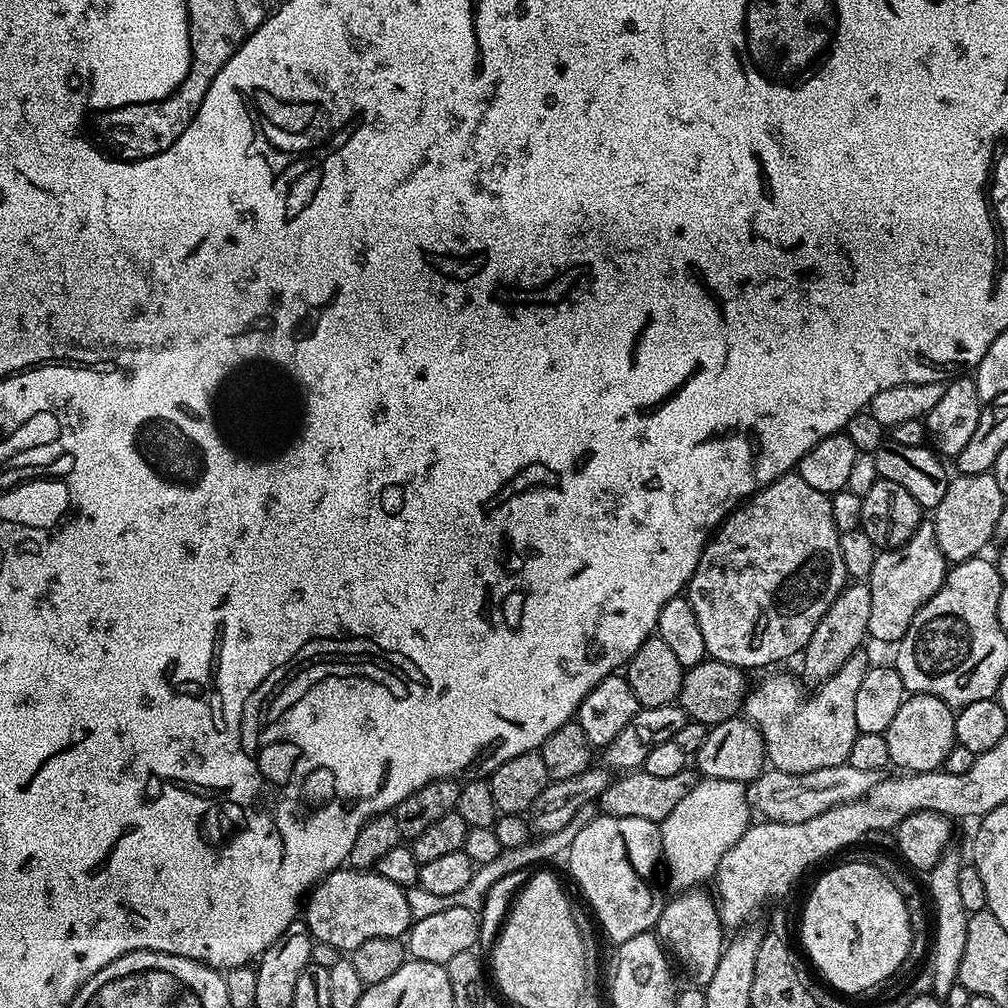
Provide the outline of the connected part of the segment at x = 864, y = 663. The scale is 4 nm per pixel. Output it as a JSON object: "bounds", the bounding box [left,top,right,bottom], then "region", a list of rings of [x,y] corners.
{"bounds":[742,652,870,774],"region":[[[855,652],[840,670],[812,690],[814,692],[809,696],[804,693],[805,685],[799,679],[796,681],[784,672],[766,677],[745,695],[742,712],[747,719],[756,722],[760,712],[776,712],[762,724],[766,760],[775,771],[806,774],[804,768],[822,770],[848,762],[850,746],[854,746],[858,734],[854,722],[854,698],[858,698],[858,686],[862,686],[862,678],[866,678],[870,667],[865,652]]]}

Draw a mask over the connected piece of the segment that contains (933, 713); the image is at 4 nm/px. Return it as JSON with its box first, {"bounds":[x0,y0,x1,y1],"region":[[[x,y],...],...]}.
{"bounds":[883,694,956,773],"region":[[[930,694],[905,695],[902,706],[898,706],[898,714],[894,714],[894,722],[883,732],[886,746],[890,746],[890,758],[897,769],[905,773],[935,772],[943,769],[950,750],[956,745],[956,712],[946,702]]]}

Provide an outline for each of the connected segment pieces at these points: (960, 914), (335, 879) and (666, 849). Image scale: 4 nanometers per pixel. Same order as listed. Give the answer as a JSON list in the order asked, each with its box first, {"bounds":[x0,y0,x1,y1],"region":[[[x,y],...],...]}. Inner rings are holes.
[{"bounds":[926,850,970,998],"region":[[[949,850],[943,852],[940,861],[926,872],[929,892],[927,895],[930,897],[931,911],[934,913],[934,939],[930,944],[930,979],[932,992],[940,998],[950,994],[950,990],[958,982],[958,961],[962,958],[962,950],[966,946],[966,926],[970,913],[966,906],[962,906],[962,897],[958,891],[958,874],[961,867],[962,859],[960,860],[959,854],[955,850]]]},{"bounds":[302,866,414,953],"region":[[[345,866],[325,876],[312,889],[306,900],[302,916],[312,933],[313,941],[329,944],[340,949],[341,953],[351,953],[353,948],[362,946],[362,942],[370,942],[370,938],[400,938],[412,927],[414,919],[411,914],[408,892],[402,886],[390,882],[390,878],[382,878],[374,870],[360,871]]]},{"bounds":[660,778,753,894],"region":[[[707,778],[696,783],[690,790],[690,794],[686,794],[686,798],[682,798],[682,802],[678,802],[678,806],[674,806],[674,810],[670,810],[670,814],[660,824],[662,864],[665,869],[668,867],[668,884],[673,888],[671,891],[679,894],[696,890],[703,885],[700,884],[703,880],[711,881],[715,877],[716,868],[722,862],[726,850],[730,850],[730,846],[734,846],[734,842],[738,842],[738,838],[742,838],[744,831],[750,827],[753,816],[745,785],[733,780],[710,780]]]}]

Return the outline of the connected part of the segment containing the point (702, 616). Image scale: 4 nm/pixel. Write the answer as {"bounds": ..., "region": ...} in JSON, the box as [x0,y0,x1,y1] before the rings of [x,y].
{"bounds":[686,474,850,670],"region":[[[799,474],[779,476],[774,482],[766,485],[761,492],[748,497],[740,507],[733,510],[724,519],[718,531],[704,545],[704,552],[700,556],[694,574],[688,580],[686,595],[690,606],[694,606],[694,614],[698,618],[698,626],[702,630],[702,639],[706,642],[708,656],[718,662],[733,664],[735,668],[749,670],[748,668],[764,668],[767,664],[776,664],[779,660],[788,660],[791,656],[799,657],[804,647],[810,642],[810,636],[831,603],[849,583],[850,577],[846,574],[846,562],[842,562],[842,546],[840,545],[841,532],[834,526],[834,514],[830,514],[832,505],[829,493],[814,490],[807,482],[802,482]]]}

